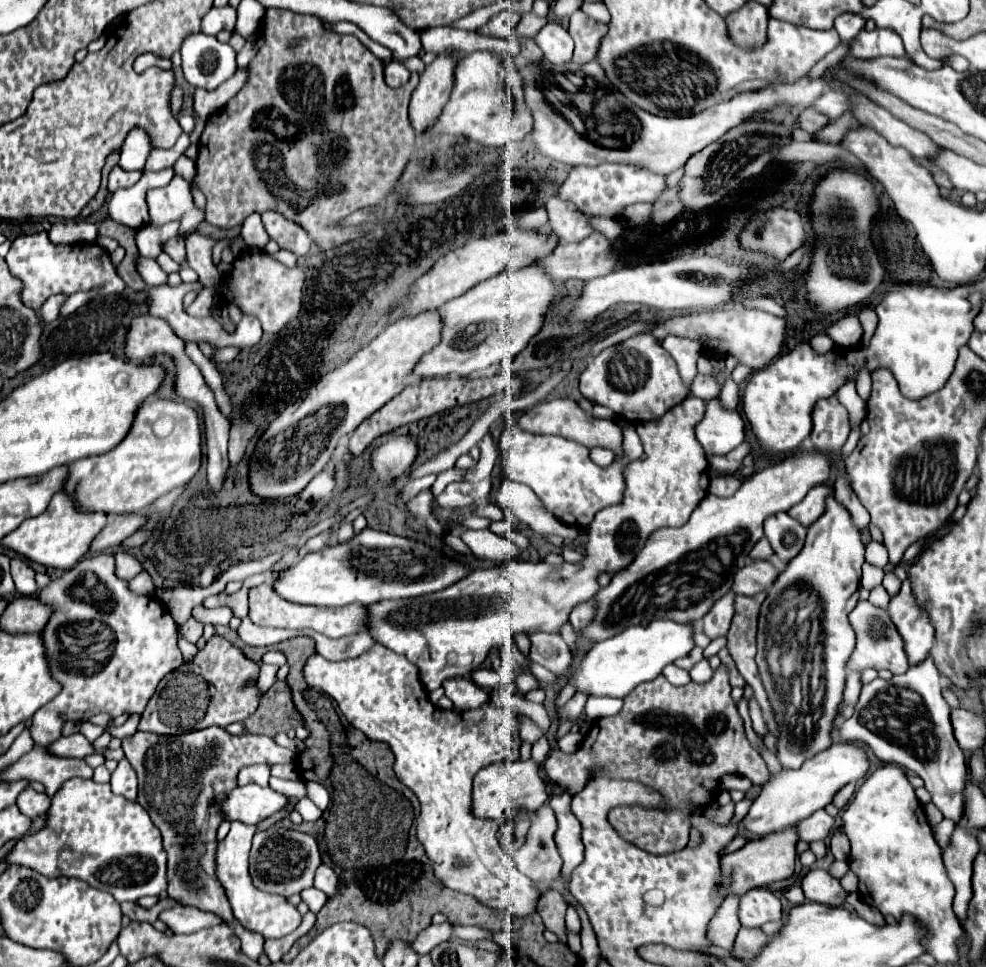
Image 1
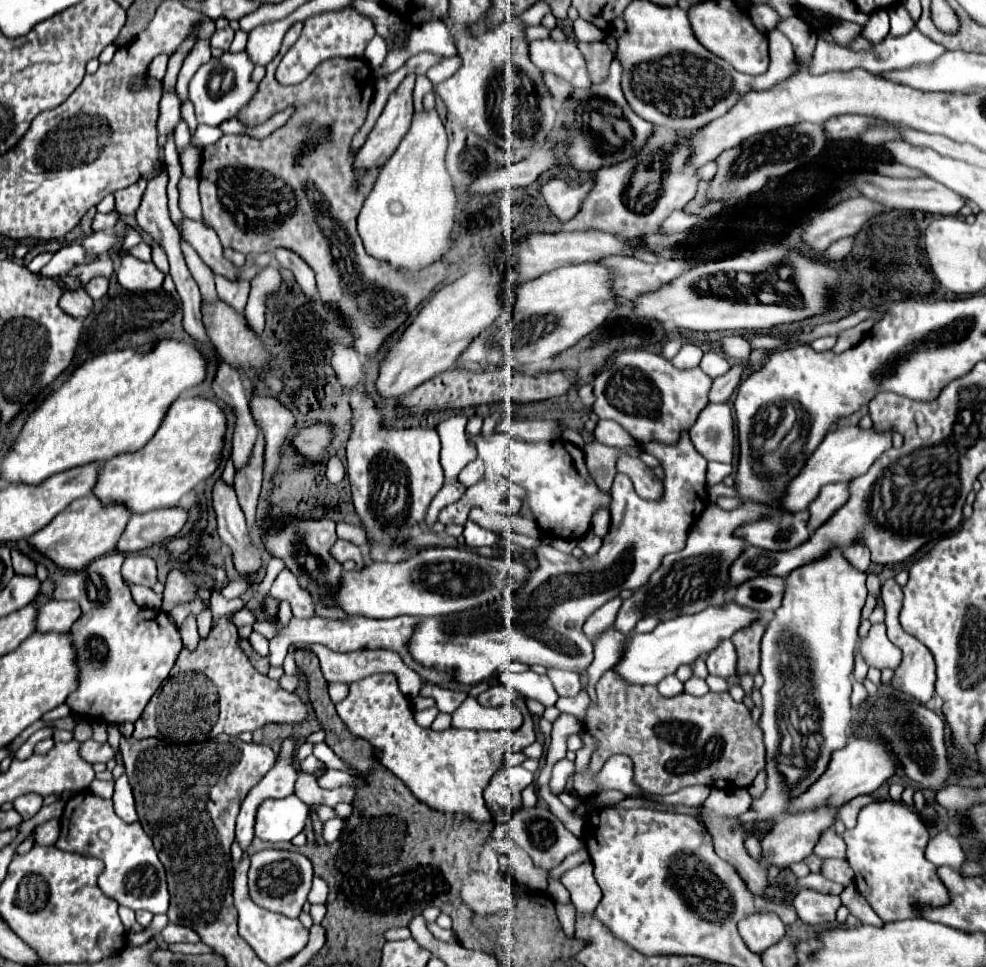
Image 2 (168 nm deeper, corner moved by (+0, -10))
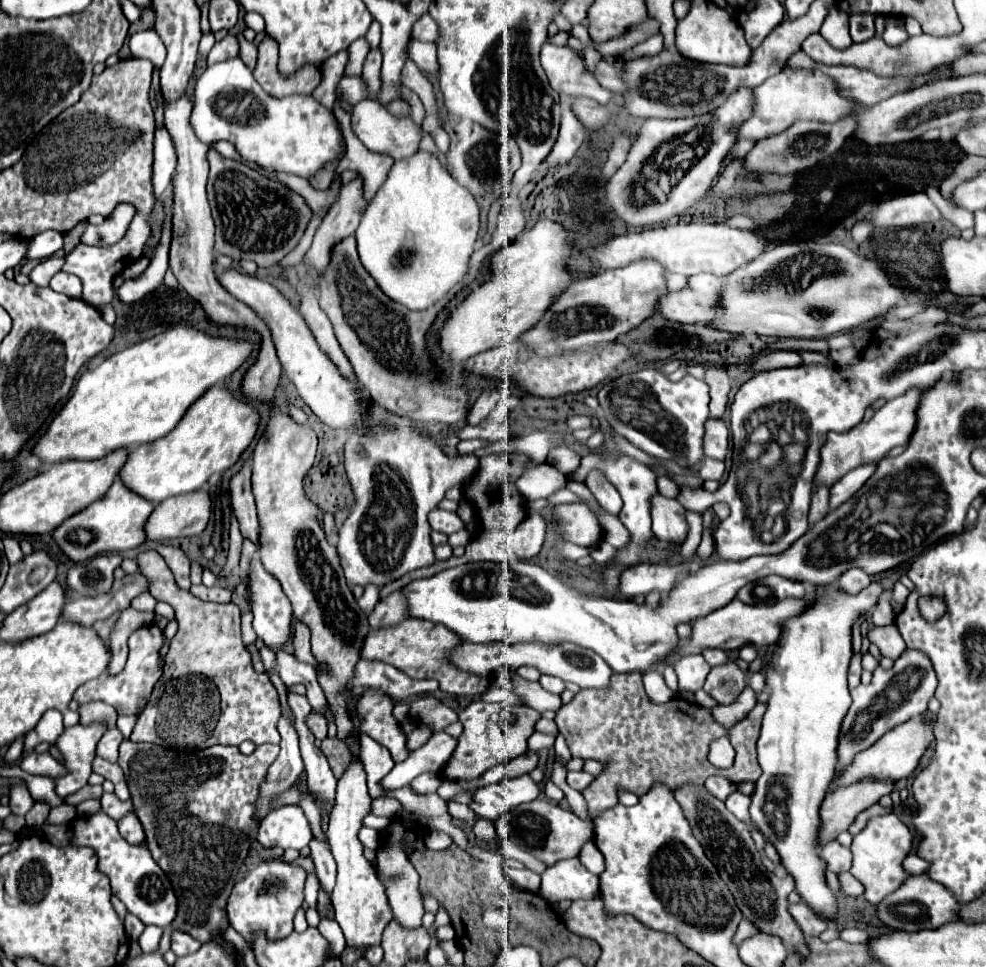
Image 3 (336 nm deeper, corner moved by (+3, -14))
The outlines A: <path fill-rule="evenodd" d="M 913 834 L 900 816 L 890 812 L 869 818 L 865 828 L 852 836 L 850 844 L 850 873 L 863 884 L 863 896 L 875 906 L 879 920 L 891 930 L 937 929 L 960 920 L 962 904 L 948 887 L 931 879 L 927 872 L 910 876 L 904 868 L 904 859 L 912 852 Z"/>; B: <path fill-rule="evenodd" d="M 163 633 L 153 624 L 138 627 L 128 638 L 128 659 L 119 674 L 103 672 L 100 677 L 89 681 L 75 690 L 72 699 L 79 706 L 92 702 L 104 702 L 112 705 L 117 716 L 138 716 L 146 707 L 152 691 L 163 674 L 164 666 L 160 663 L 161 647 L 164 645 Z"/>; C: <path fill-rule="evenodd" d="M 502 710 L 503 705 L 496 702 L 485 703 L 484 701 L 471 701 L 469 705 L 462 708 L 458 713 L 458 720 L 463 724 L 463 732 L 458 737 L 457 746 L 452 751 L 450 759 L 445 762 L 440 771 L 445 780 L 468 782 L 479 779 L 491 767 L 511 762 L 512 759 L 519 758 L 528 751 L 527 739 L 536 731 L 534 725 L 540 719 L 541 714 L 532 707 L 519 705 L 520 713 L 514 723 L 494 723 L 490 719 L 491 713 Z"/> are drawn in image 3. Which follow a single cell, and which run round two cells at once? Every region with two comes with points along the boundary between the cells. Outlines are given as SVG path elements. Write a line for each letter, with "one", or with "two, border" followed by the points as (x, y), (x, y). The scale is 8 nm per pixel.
A: two, border (909, 875), (892, 891), (875, 907)
B: one
C: one

